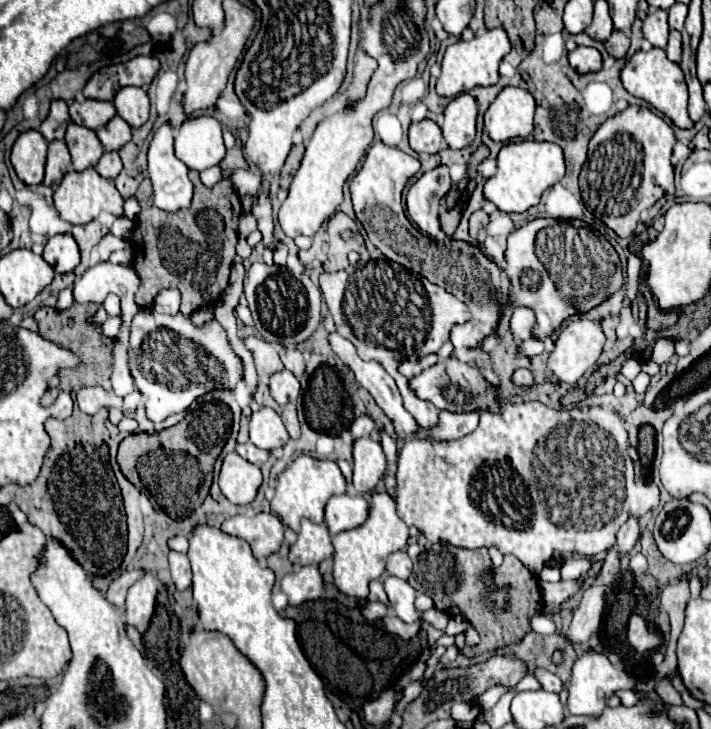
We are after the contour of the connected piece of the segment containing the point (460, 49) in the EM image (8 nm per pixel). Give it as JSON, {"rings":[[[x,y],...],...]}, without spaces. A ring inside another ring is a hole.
{"rings":[[[504,28],[486,30],[472,40],[460,40],[448,46],[442,60],[442,74],[436,82],[436,92],[446,98],[454,98],[462,92],[472,90],[474,86],[492,86],[498,82],[498,64],[510,52],[510,40]]]}

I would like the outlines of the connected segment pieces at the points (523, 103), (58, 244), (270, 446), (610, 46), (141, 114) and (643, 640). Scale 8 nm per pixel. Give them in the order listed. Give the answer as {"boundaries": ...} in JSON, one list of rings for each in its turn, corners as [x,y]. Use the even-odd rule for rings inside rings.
{"boundaries":[[[[506,86],[484,114],[484,124],[492,140],[508,142],[516,136],[526,138],[532,132],[534,96],[528,90]]],[[[56,234],[48,238],[42,256],[56,272],[72,272],[80,262],[80,250],[72,234]]],[[[260,408],[250,418],[250,442],[264,450],[274,450],[278,446],[284,446],[288,442],[286,426],[282,424],[282,418],[272,408]]],[[[614,30],[612,36],[604,42],[604,46],[606,46],[606,50],[608,50],[610,56],[622,58],[622,56],[626,54],[628,46],[630,46],[630,38],[628,38],[626,32],[622,32],[622,30]]],[[[122,88],[114,98],[114,106],[118,116],[122,116],[132,128],[146,124],[150,114],[150,98],[144,88]]],[[[632,616],[628,622],[628,642],[638,652],[650,652],[662,644],[662,636],[656,630],[650,630],[646,620],[640,616]]]]}

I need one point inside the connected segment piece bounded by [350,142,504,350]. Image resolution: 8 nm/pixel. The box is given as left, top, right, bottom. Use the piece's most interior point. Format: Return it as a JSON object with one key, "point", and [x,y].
{"point":[377,189]}

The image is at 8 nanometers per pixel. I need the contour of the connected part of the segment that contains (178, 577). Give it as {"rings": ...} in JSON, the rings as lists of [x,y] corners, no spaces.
{"rings":[[[172,550],[168,558],[170,558],[170,572],[172,572],[172,580],[174,580],[176,588],[186,590],[192,584],[192,572],[190,572],[188,556]]]}

